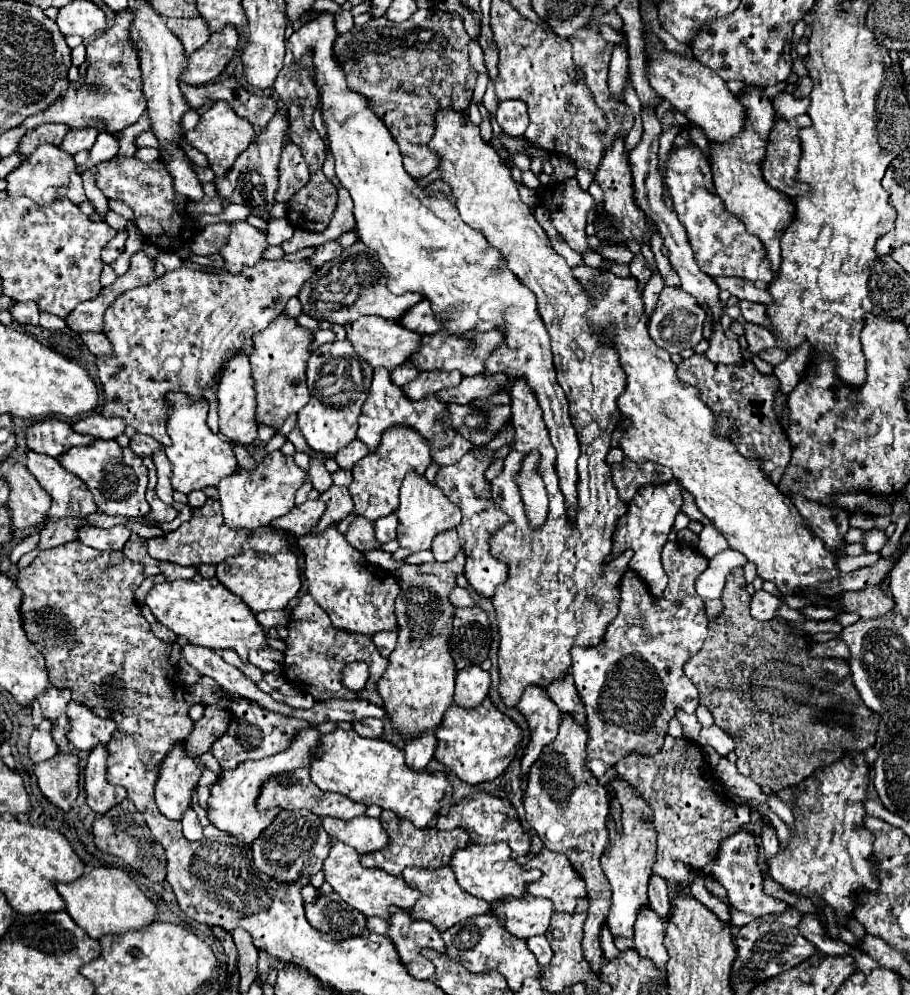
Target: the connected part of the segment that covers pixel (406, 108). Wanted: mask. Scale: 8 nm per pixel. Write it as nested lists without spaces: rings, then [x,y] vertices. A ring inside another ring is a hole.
[[[419,9],[403,23],[389,21],[387,17],[377,17],[371,19],[367,25],[353,27],[349,33],[337,37],[337,59],[341,61],[341,67],[349,77],[349,87],[357,89],[357,93],[373,101],[373,109],[377,109],[377,115],[385,121],[385,125],[397,139],[405,161],[405,171],[411,177],[427,177],[437,167],[437,157],[433,157],[433,153],[425,149],[425,141],[429,141],[429,133],[433,133],[435,109],[441,105],[457,105],[457,109],[467,111],[477,79],[477,73],[473,75],[467,55],[469,35],[463,31],[461,17],[451,17],[451,15],[455,13],[443,13],[443,11],[429,13],[429,9]],[[407,93],[417,93],[423,99],[405,99]]]

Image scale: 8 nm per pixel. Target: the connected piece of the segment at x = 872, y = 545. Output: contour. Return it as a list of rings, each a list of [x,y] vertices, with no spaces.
[[[873,529],[873,531],[867,531],[867,535],[865,535],[865,543],[863,543],[863,545],[865,545],[865,549],[867,549],[869,553],[877,553],[885,543],[887,543],[885,533]]]

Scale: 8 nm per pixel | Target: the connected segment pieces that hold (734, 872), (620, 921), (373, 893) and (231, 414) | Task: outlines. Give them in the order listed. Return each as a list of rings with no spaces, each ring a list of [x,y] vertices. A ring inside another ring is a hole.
[[[743,829],[721,839],[719,855],[713,861],[713,877],[727,889],[729,903],[741,913],[749,913],[753,917],[765,917],[765,915],[779,915],[787,911],[785,901],[765,895],[763,891],[763,873],[757,863],[757,835],[753,831]]]
[[[615,777],[609,781],[609,789],[613,789],[613,797],[621,805],[621,831],[617,831],[617,823],[613,815],[607,817],[607,829],[609,829],[609,849],[601,857],[601,869],[605,871],[609,883],[611,883],[611,893],[613,893],[613,903],[607,915],[607,925],[613,935],[621,937],[631,937],[633,935],[633,925],[637,919],[639,907],[647,903],[647,885],[651,877],[651,869],[657,857],[657,831],[653,825],[653,809],[649,809],[649,803],[637,793],[633,785],[629,785],[625,779]]]
[[[333,841],[333,849],[329,851],[329,857],[323,863],[325,879],[343,897],[343,901],[349,903],[353,909],[365,913],[367,917],[377,915],[381,919],[389,919],[389,905],[411,909],[417,903],[417,899],[423,897],[417,889],[409,887],[403,877],[389,875],[381,869],[367,869],[359,863],[359,857],[361,855],[353,847],[349,847],[341,841]]]
[[[235,351],[221,369],[221,381],[219,381],[219,429],[221,433],[241,445],[249,445],[257,439],[257,401],[255,401],[255,385],[253,385],[253,369],[249,363],[249,355],[243,351]]]

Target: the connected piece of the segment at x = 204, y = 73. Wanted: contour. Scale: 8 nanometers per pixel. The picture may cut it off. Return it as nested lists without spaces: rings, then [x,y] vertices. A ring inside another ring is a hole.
[[[225,25],[221,31],[213,33],[201,49],[189,55],[189,67],[181,75],[181,81],[189,85],[205,85],[217,79],[233,59],[237,43],[239,35],[233,25]]]

